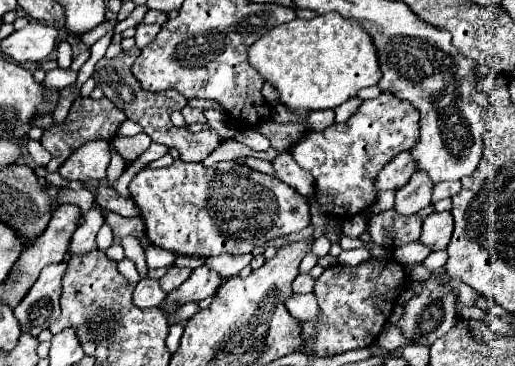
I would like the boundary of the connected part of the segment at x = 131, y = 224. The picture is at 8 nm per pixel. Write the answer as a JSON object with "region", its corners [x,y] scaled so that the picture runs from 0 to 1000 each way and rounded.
{"region":[[[219,577],[204,582],[204,609],[219,626],[223,648],[247,648],[247,642],[262,642],[266,653],[274,653],[282,642],[282,615],[274,598],[243,598]]]}

